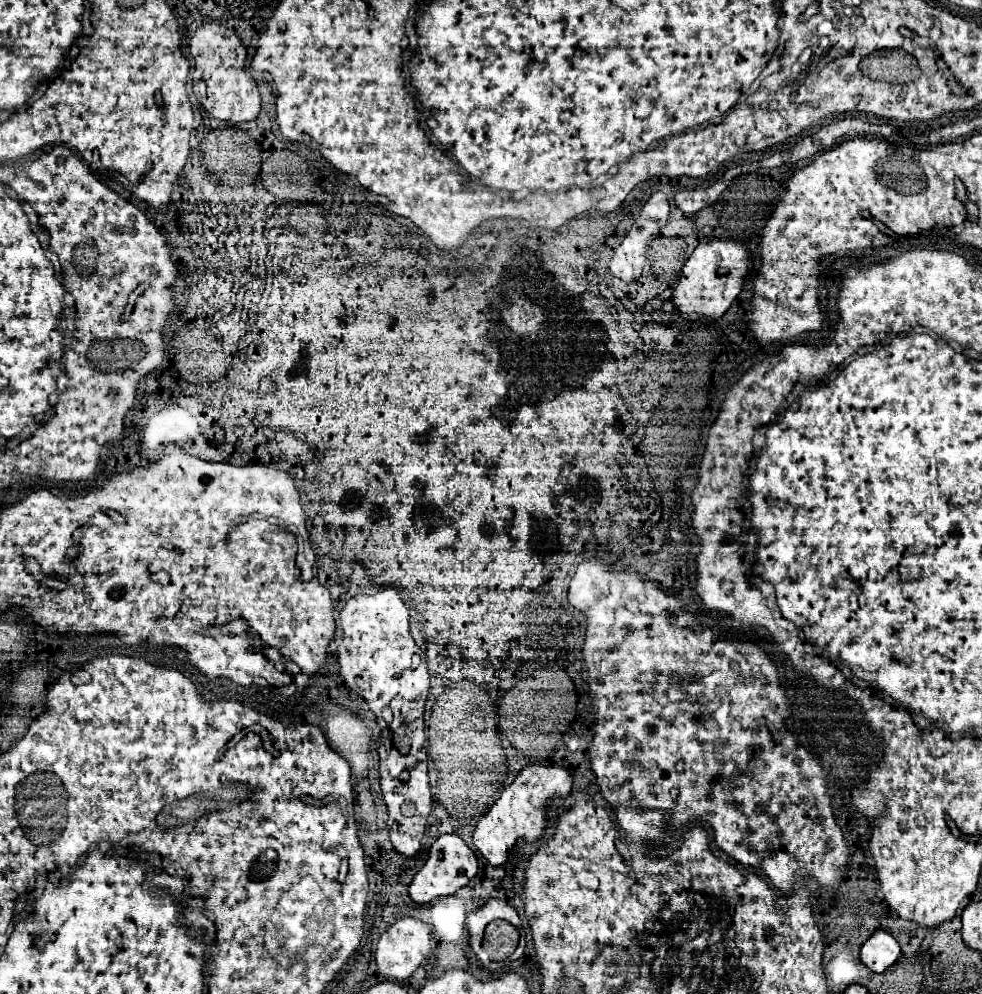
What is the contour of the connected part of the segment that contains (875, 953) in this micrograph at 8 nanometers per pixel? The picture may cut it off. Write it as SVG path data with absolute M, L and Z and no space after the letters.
M877 930L863 946L861 946L861 962L871 970L871 972L885 972L901 954L899 942L883 932Z

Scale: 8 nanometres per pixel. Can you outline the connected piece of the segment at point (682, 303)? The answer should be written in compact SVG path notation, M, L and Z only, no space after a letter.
M735 240L701 242L685 262L679 282L673 288L673 304L679 316L691 322L701 318L721 318L743 288L743 280L751 268L749 250Z

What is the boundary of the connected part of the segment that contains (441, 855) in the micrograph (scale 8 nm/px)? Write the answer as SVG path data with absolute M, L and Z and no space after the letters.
M443 834L433 842L427 862L409 884L409 898L415 904L427 904L433 898L455 894L459 888L467 886L475 874L477 874L477 858L473 850L457 834Z

